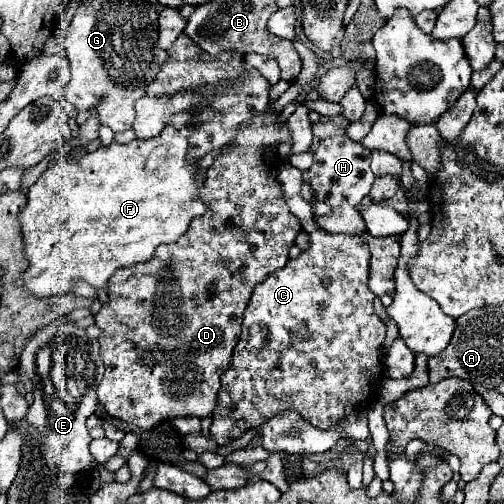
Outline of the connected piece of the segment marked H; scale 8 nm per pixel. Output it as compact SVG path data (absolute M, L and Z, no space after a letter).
M333 135L323 139L319 143L319 149L315 151L315 159L309 169L315 201L323 201L329 207L341 207L341 205L357 207L363 201L363 197L369 195L371 185L375 181L375 175L369 165L371 165L371 151L365 149L361 143L349 139L347 135Z

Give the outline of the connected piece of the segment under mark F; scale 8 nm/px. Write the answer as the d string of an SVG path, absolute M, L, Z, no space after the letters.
M167 127L149 141L133 139L127 145L111 143L93 153L52 162L37 183L27 189L27 205L19 213L25 245L25 271L21 273L25 289L37 299L49 299L53 295L71 293L77 281L85 281L95 293L107 293L109 277L117 269L149 261L161 243L177 241L191 219L207 211L207 205L197 199L205 181L195 177L199 163L189 165L189 161L185 161L189 135L191 129L173 131Z

